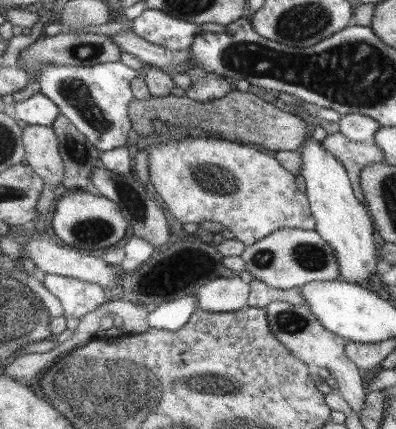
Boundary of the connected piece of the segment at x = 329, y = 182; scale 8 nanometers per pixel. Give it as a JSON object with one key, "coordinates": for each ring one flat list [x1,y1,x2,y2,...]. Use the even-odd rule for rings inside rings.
{"coordinates":[[312,137,307,138,298,152,302,160,299,175,303,177,305,182,306,197,316,224,314,231,328,243,328,247,335,255,335,263,337,263,337,271,339,271,337,280,358,285,359,282,367,282,369,276,373,276,373,272,375,272,375,242,373,242,372,217,369,209,362,200,358,200,354,195,349,176,346,169,342,167,341,161,322,148,321,143]]}

